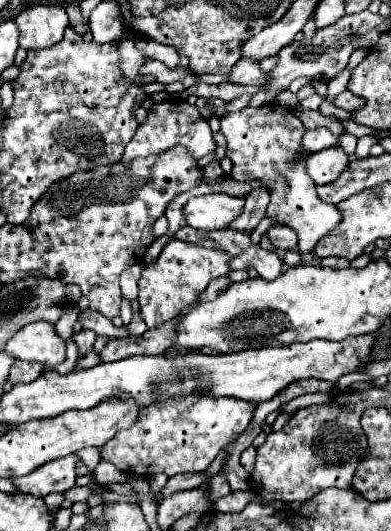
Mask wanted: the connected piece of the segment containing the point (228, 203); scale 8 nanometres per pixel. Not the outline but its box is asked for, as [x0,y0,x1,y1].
[184,193,244,229]

